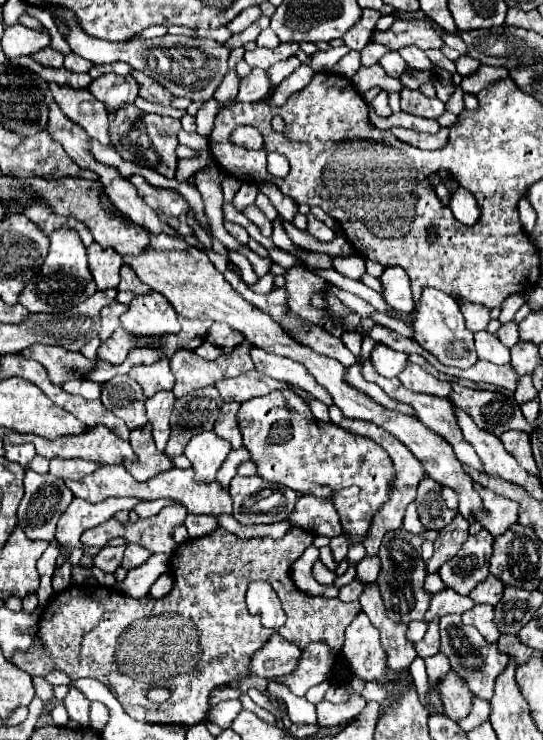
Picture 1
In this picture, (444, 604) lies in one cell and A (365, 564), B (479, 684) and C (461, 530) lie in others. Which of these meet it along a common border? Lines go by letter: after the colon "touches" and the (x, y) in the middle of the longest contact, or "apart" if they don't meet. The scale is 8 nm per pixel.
A: apart
B: touches (449, 614)
C: apart

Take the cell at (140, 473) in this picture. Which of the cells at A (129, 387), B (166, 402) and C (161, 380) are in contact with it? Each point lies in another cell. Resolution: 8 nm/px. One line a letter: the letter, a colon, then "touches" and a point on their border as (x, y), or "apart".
A: touches (139, 427)
B: touches (153, 438)
C: apart

